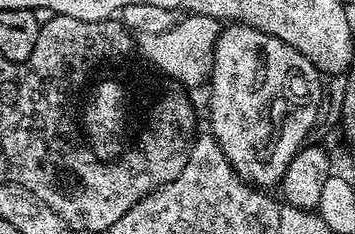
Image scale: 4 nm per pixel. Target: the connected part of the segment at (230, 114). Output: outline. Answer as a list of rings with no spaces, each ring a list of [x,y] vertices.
[[[230,23],[220,29],[213,51],[213,70],[209,73],[209,124],[223,154],[243,180],[255,188],[269,190],[280,185],[284,172],[302,145],[310,139],[309,131],[321,108],[322,73],[317,71],[295,46],[289,46],[275,36],[268,36],[250,24]]]

